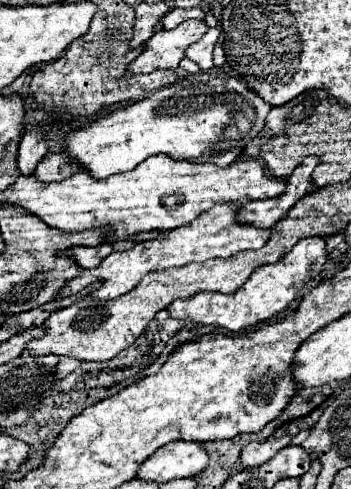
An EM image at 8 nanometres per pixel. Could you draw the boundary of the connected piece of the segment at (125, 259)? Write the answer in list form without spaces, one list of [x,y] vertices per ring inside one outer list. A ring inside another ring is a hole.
[[[215,204],[211,210],[203,212],[199,218],[195,218],[195,222],[191,222],[187,226],[179,226],[175,230],[169,230],[167,234],[163,232],[159,238],[139,242],[129,250],[109,254],[101,262],[101,266],[97,266],[95,270],[81,270],[79,278],[71,278],[71,282],[67,282],[67,286],[63,286],[63,290],[57,296],[59,298],[75,296],[83,288],[87,288],[91,284],[99,284],[99,288],[93,290],[91,298],[113,300],[113,298],[133,290],[139,284],[139,280],[149,272],[165,270],[171,266],[183,266],[189,262],[203,262],[203,260],[211,260],[211,258],[229,258],[243,250],[259,250],[267,242],[271,232],[255,228],[255,226],[239,224],[239,222],[235,222],[235,214],[237,214],[237,208],[233,204]]]

